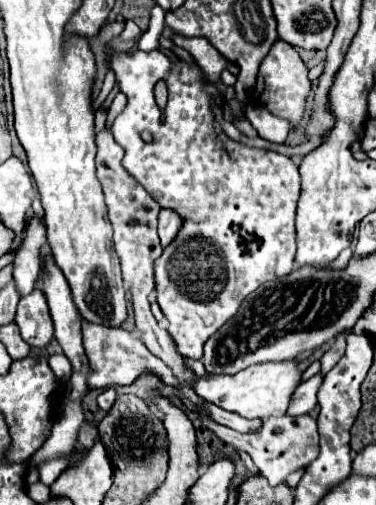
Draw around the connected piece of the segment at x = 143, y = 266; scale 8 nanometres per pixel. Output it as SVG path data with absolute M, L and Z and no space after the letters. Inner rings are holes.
M105 127L103 131L97 133L97 177L99 177L99 181L103 185L103 193L105 193L109 221L113 225L113 243L115 243L117 255L121 259L123 281L133 295L135 325L141 331L141 341L145 341L147 349L153 355L157 355L161 361L165 361L165 365L169 365L169 369L173 369L173 373L177 373L177 377L181 377L179 391L185 393L185 397L189 397L189 401L193 401L193 405L201 405L201 399L191 389L193 385L189 385L189 381L193 381L195 373L185 365L185 357L181 357L181 353L177 353L177 345L173 345L173 339L169 337L169 333L163 327L159 327L157 319L151 313L149 299L147 299L155 285L153 265L155 265L157 257L161 257L161 253L163 253L163 249L159 245L159 237L157 237L157 215L159 215L161 207L157 205L157 201L153 201L149 197L149 193L145 193L145 189L141 189L141 185L137 185L137 181L133 181L133 177L129 177L129 171L121 165L123 155L125 155L125 151L117 145L109 127Z

